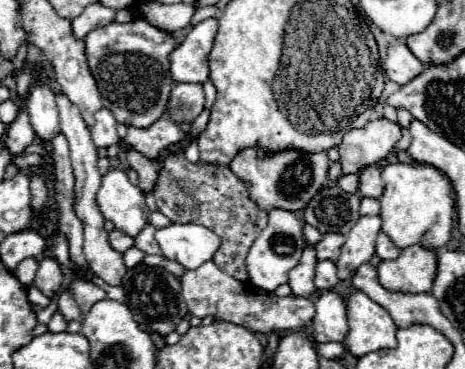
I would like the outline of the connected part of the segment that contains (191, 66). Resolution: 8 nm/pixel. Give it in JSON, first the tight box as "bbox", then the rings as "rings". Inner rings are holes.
{"bbox":[170,18,218,84],"rings":[[[216,18],[200,22],[170,54],[170,72],[176,82],[202,84],[208,80],[208,54],[212,52],[216,30],[218,30]]]}

